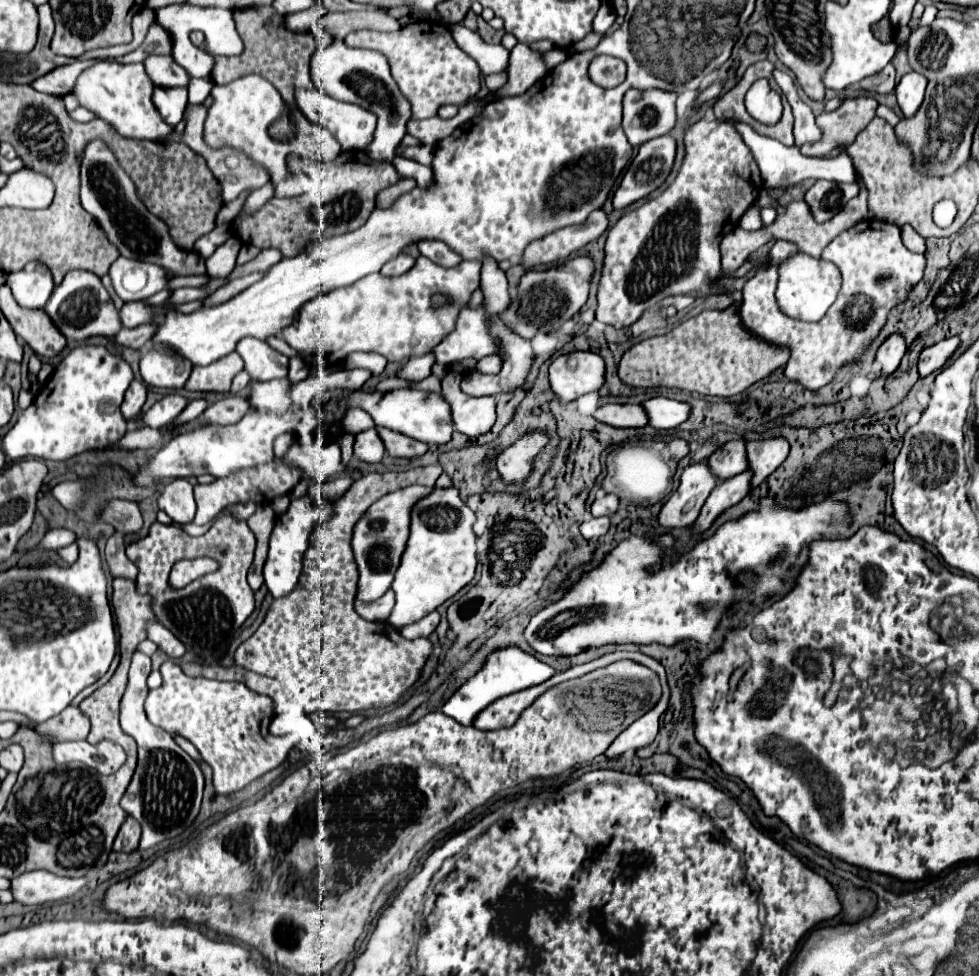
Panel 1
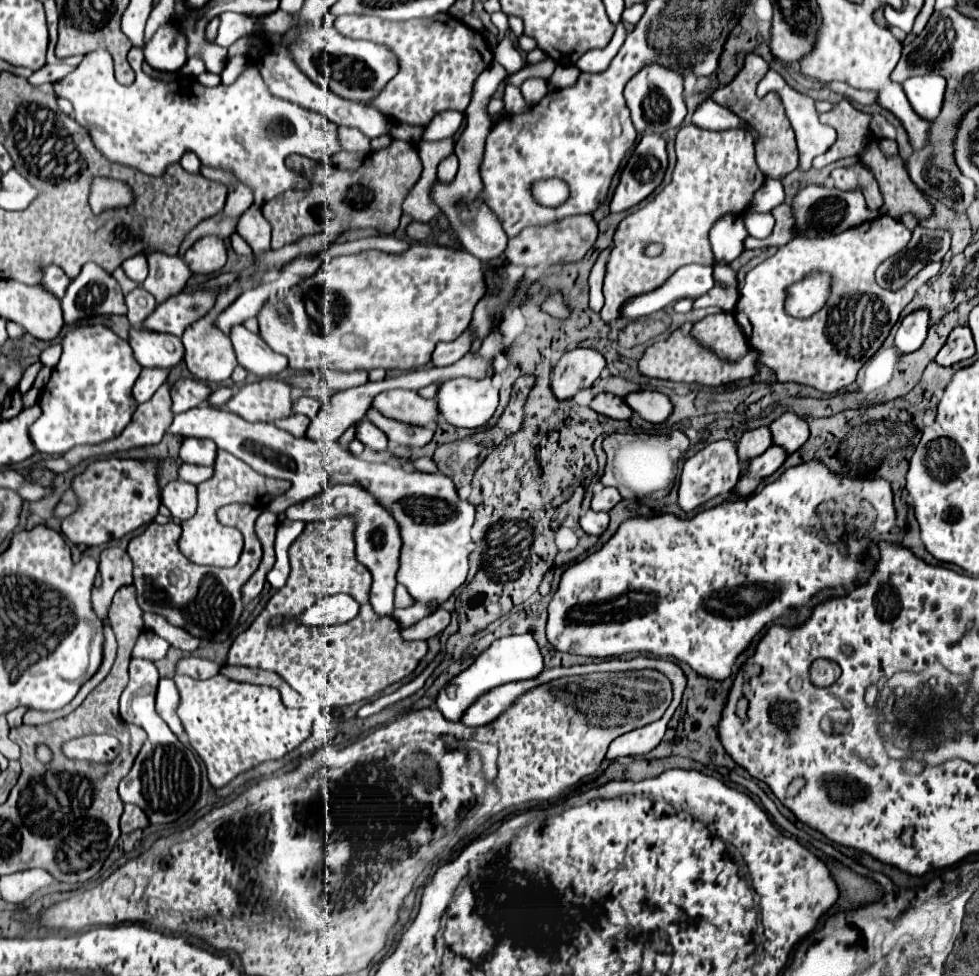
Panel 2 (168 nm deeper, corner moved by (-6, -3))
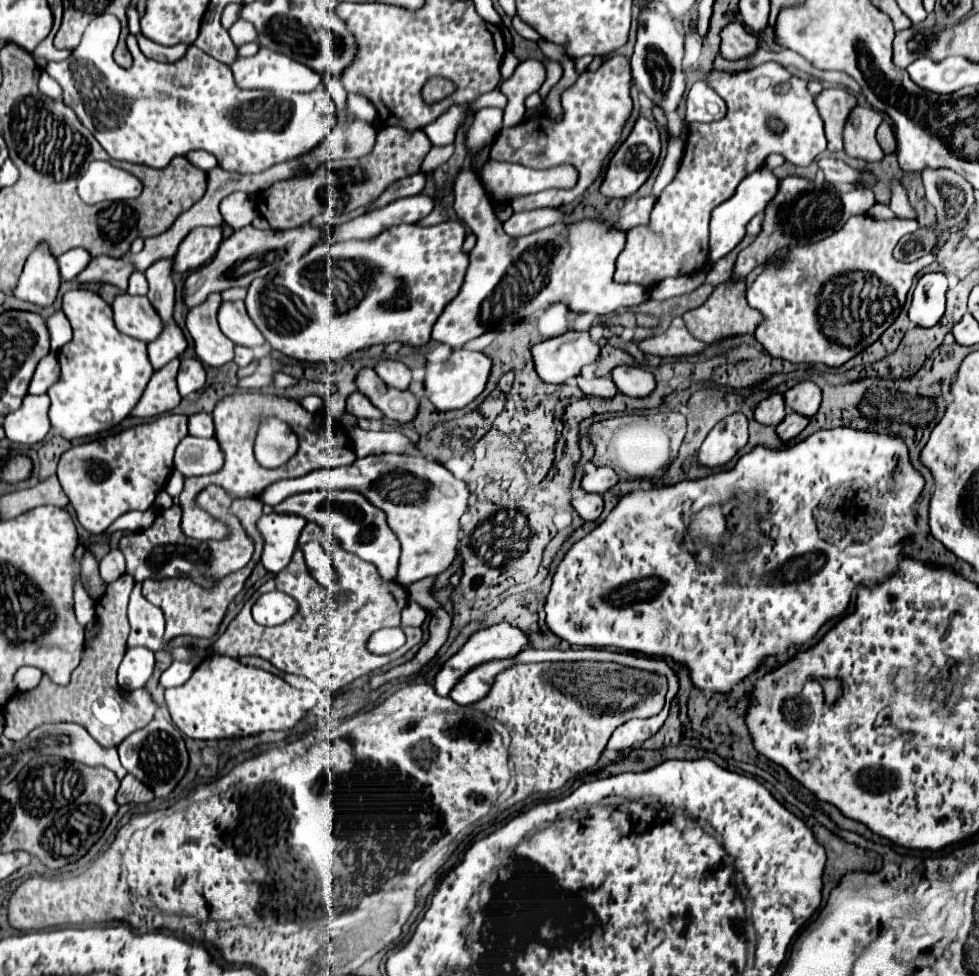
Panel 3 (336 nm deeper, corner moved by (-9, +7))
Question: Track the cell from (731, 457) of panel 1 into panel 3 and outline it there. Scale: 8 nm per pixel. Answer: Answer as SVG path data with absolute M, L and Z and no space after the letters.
M771 395L769 399L761 401L755 409L755 421L759 425L773 425L777 427L785 419L785 401L783 395Z

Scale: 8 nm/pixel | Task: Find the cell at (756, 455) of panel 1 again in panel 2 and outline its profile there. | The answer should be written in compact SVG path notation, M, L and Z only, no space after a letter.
M786 411L776 421L772 421L770 431L774 435L774 443L782 443L782 447L786 447L790 453L800 449L810 435L806 419L792 411Z

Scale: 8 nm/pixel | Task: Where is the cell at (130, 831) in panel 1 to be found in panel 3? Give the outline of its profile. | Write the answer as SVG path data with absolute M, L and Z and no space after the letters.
M125 775L117 793L117 803L125 805L125 803L149 803L149 801L153 801L153 791L147 789L133 775Z

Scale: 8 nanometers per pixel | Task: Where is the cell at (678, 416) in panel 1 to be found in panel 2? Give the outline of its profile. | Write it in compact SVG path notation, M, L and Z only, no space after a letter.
M634 391L624 397L628 407L650 423L662 423L672 413L670 399L660 391Z

